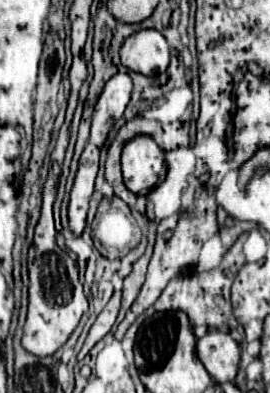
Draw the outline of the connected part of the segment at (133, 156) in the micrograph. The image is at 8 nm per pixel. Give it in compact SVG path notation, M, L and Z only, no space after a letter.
M147 135L131 137L121 153L123 179L129 191L143 195L161 181L165 169L165 157L159 145Z

